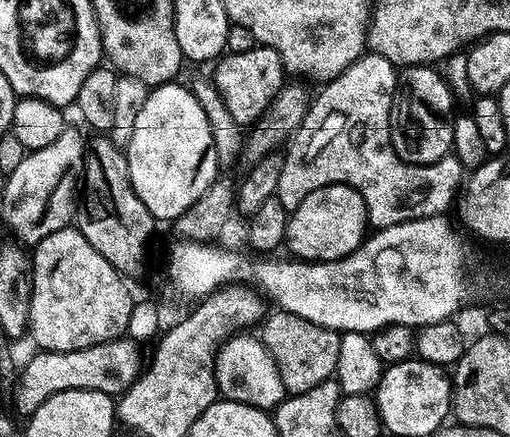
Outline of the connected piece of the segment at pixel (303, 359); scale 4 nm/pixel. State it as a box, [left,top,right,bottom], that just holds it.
[259,310,341,394]

